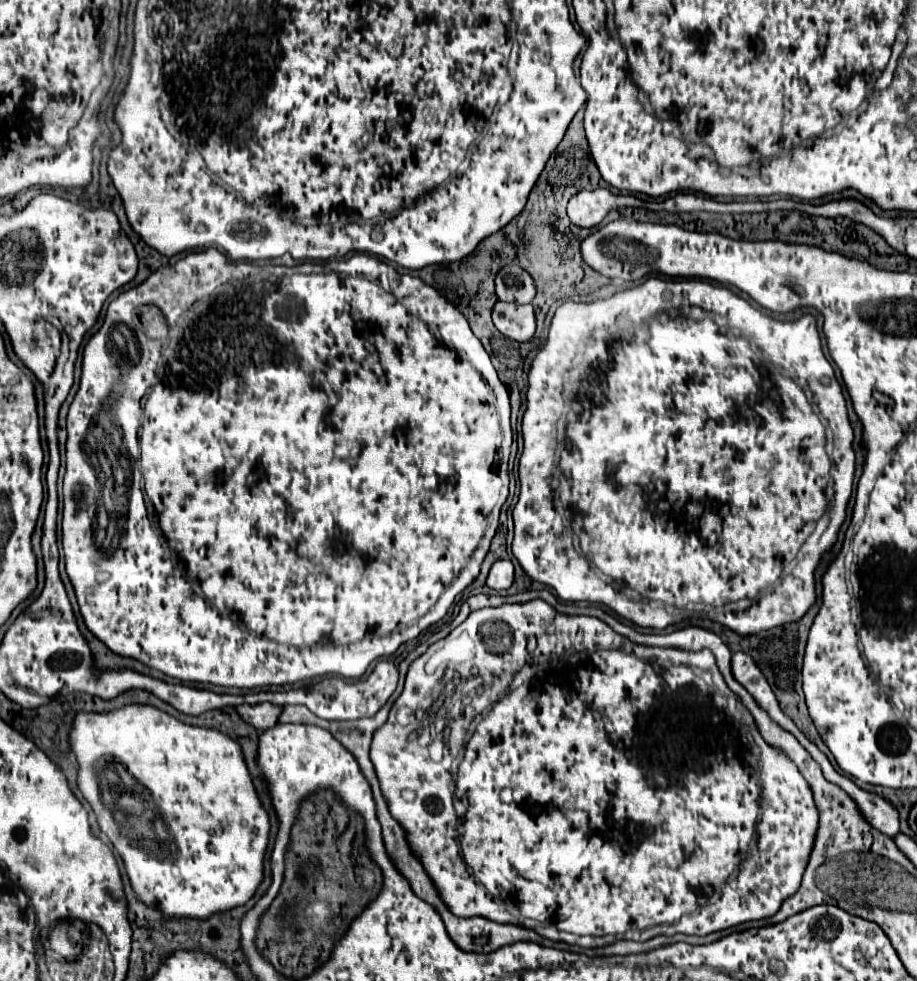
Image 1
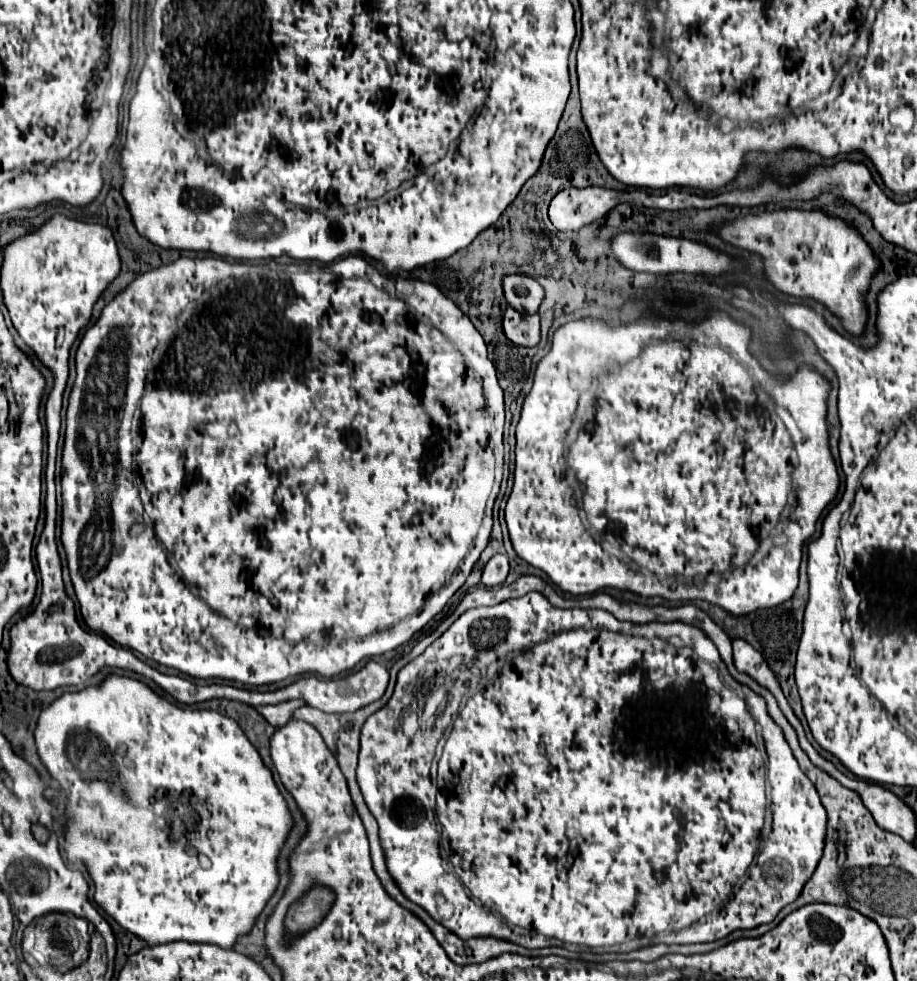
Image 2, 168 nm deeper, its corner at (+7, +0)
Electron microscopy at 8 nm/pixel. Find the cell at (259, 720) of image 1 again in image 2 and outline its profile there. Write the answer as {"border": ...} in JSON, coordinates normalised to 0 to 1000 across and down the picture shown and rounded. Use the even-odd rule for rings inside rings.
{"border":[[[313,714],[313,716],[306,716],[306,718],[300,718],[300,720],[280,720],[278,724],[300,742],[313,738],[320,730],[320,724],[328,722],[330,716],[328,714]]]}

